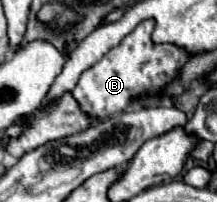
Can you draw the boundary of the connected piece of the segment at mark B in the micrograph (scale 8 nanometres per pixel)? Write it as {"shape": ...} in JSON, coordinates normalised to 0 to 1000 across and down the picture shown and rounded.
{"shape":[[[705,94],[650,104],[539,233],[484,262],[465,302],[447,302],[419,342],[401,342],[355,431],[327,450],[364,540],[410,589],[493,589],[521,559],[576,550],[604,510],[687,480],[751,480],[760,431],[816,391],[834,332],[889,282],[889,262],[788,223],[788,213],[705,213],[696,153],[714,114]]]}

